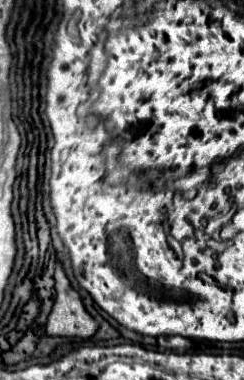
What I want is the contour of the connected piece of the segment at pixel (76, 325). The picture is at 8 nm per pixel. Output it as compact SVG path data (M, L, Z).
M57 265L54 274L55 303L47 317L47 333L63 337L91 337L97 331L97 321L85 311L79 293L69 285L63 269Z

